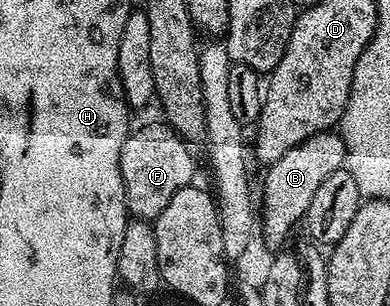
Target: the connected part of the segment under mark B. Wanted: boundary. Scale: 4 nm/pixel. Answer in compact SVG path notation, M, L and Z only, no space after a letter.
M329 130L298 142L298 146L290 146L290 150L286 150L278 162L267 165L265 172L268 173L264 176L264 213L261 211L258 216L258 232L264 235L265 242L272 250L285 247L284 239L291 234L295 224L299 225L303 221L318 186L322 186L330 174L345 167L347 159L344 139L340 137L339 131Z

